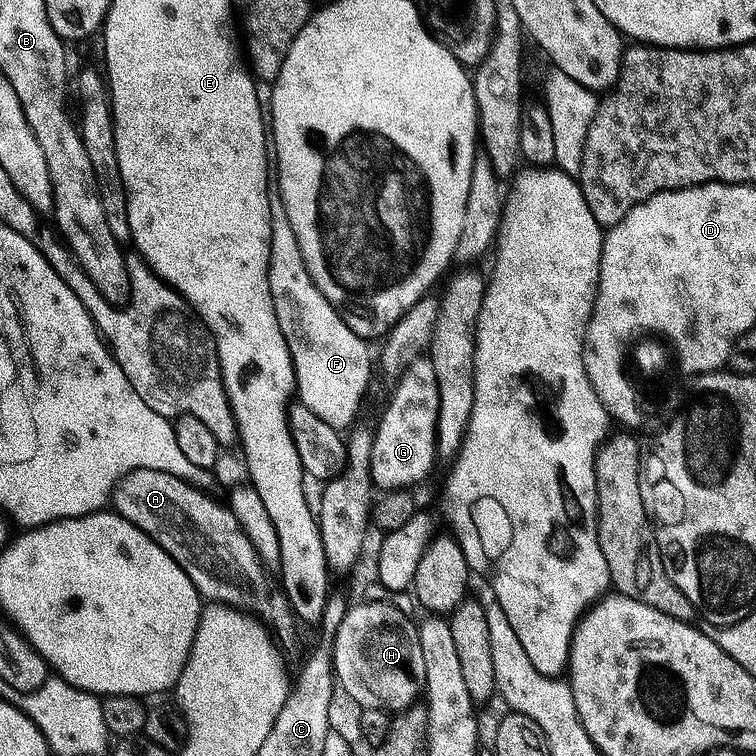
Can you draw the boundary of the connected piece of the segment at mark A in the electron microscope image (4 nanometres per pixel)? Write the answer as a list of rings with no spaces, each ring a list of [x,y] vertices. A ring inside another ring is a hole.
[[[138,470],[131,472],[116,487],[111,503],[115,515],[142,530],[142,534],[150,537],[159,548],[166,550],[166,554],[170,554],[170,558],[174,558],[174,562],[178,562],[178,566],[182,566],[205,601],[255,614],[270,626],[281,645],[290,643],[298,627],[291,602],[283,591],[272,592],[265,564],[231,508],[223,503],[220,505],[208,495],[212,494],[170,474],[162,474],[158,470]]]

